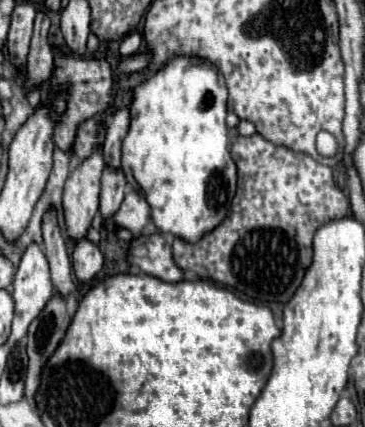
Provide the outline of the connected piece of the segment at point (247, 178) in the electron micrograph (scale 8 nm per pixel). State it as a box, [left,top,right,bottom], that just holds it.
[173,133,349,305]

